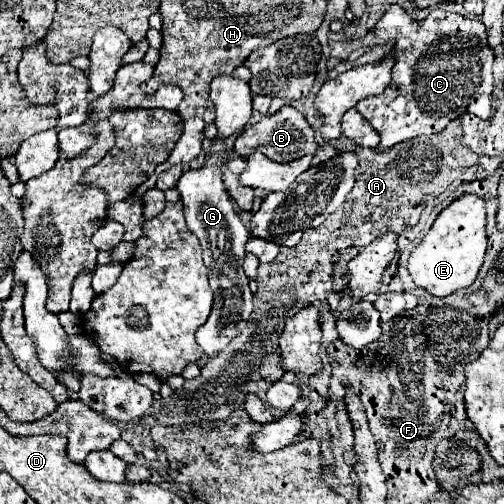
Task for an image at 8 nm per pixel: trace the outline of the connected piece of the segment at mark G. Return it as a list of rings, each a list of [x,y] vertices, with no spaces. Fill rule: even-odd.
[[[222,139],[212,145],[212,157],[200,169],[182,173],[178,181],[178,191],[184,203],[184,217],[188,229],[200,239],[204,249],[204,265],[210,269],[210,287],[214,291],[214,307],[208,321],[198,329],[196,341],[208,357],[218,355],[248,323],[252,313],[252,293],[248,287],[248,277],[244,275],[244,245],[248,243],[248,229],[242,225],[238,213],[234,211],[232,197],[224,189],[222,167],[228,161],[228,147]]]

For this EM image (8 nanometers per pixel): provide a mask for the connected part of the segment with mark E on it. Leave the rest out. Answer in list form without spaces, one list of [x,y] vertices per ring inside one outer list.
[[[466,193],[444,207],[428,235],[410,253],[408,273],[416,287],[428,291],[434,297],[448,297],[458,289],[470,287],[482,267],[486,253],[486,203],[480,195]]]

